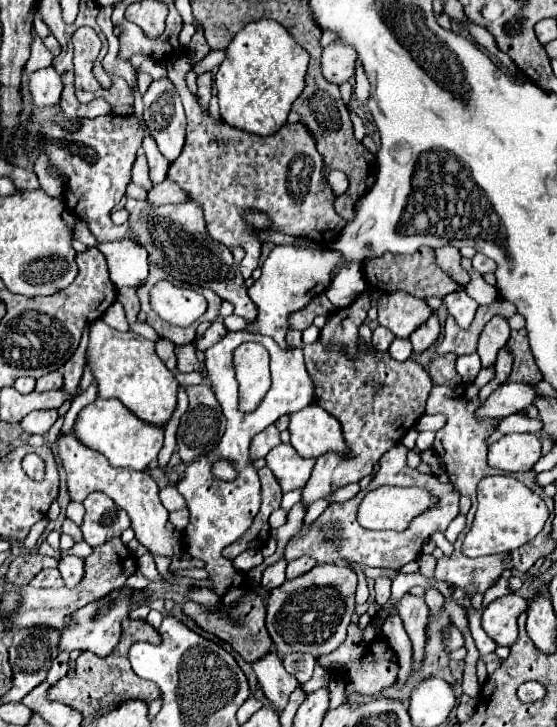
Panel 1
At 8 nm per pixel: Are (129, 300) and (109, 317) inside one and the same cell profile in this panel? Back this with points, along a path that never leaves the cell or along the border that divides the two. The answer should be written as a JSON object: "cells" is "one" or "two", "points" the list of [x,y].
{"cells":"two","points":[[117,300],[122,303],[122,306],[124,306],[124,310],[126,311],[126,318],[128,319],[130,325]]}

